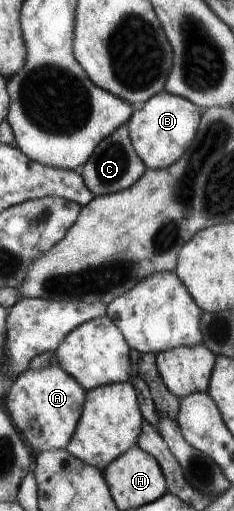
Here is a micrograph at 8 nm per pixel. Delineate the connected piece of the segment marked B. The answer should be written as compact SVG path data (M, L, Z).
M159 92L137 107L127 122L130 140L147 168L168 168L180 158L194 139L202 109L192 101L167 92Z

